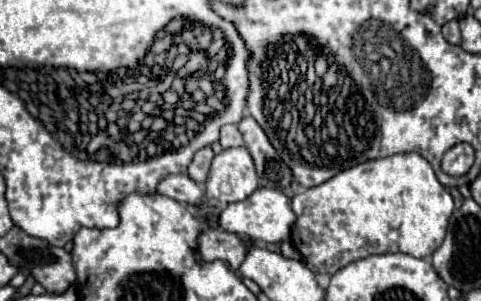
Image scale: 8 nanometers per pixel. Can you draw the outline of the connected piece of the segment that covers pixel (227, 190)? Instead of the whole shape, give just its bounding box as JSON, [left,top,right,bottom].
[205,147,259,205]

